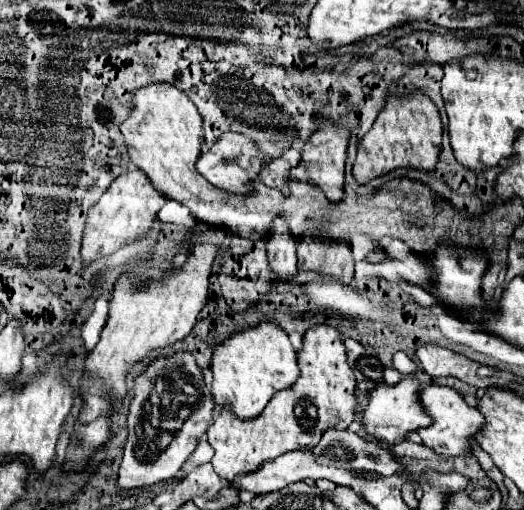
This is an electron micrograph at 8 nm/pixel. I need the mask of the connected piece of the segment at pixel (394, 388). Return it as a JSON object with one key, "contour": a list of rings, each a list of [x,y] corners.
{"contour":[[[413,375],[401,379],[397,385],[377,383],[377,387],[367,393],[369,403],[363,411],[365,431],[379,441],[401,443],[409,431],[415,431],[419,427],[427,427],[431,423],[431,419],[425,415],[423,407],[419,405],[419,389],[421,389],[421,383]]]}

